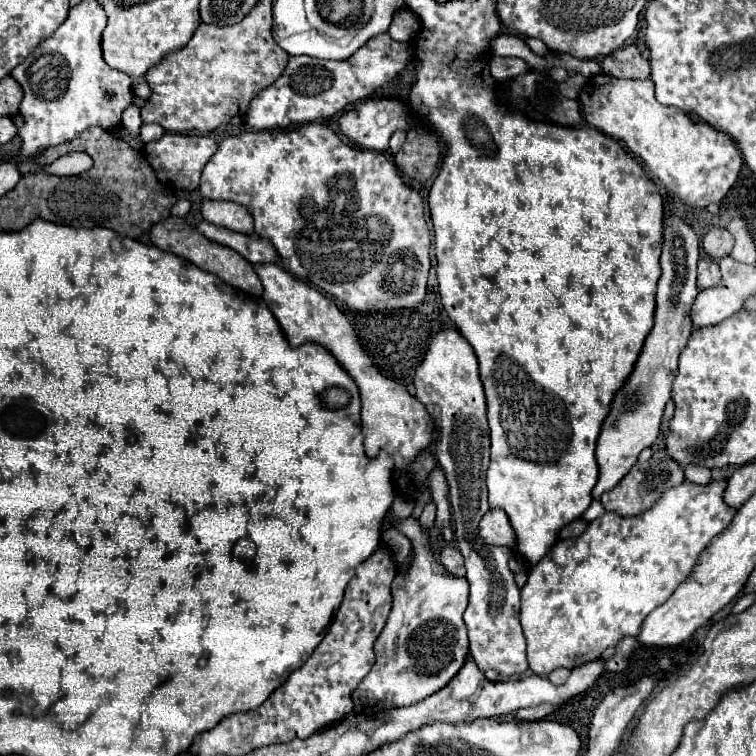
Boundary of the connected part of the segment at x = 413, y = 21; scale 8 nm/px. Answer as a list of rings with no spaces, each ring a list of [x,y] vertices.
[[[401,8],[399,12],[395,12],[393,22],[389,26],[389,34],[395,40],[411,40],[419,30],[421,30],[421,22],[415,16],[415,12],[411,12],[409,8]]]

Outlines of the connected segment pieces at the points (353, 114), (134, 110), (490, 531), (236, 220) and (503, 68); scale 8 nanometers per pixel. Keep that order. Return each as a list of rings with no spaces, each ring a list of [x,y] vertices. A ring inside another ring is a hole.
[[[379,98],[379,100],[367,100],[361,102],[357,106],[353,106],[353,110],[347,110],[341,118],[339,118],[339,126],[341,132],[351,138],[357,146],[365,148],[365,150],[375,150],[375,152],[383,152],[389,146],[389,138],[395,130],[399,128],[409,128],[409,108],[395,100],[395,98]]]
[[[127,106],[125,112],[123,112],[123,118],[121,118],[121,124],[133,134],[137,136],[139,134],[139,128],[143,124],[141,116],[139,116],[139,106]]]
[[[493,508],[487,512],[487,516],[483,516],[483,520],[479,524],[479,536],[489,538],[491,544],[495,544],[495,546],[507,546],[511,550],[515,550],[515,546],[517,546],[517,536],[513,532],[513,526],[511,526],[505,510],[501,510],[501,508]]]
[[[203,200],[201,202],[201,214],[207,222],[227,228],[227,230],[235,230],[235,232],[243,232],[243,234],[253,234],[251,228],[251,214],[235,202],[217,202],[217,200]]]
[[[491,56],[491,60],[489,60],[489,72],[497,82],[507,82],[519,74],[525,74],[527,70],[529,70],[529,66],[519,58]]]

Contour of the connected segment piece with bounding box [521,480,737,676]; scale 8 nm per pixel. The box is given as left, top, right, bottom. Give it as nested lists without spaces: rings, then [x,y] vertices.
[[[713,480],[711,484],[707,486],[699,486],[699,484],[691,484],[691,482],[683,482],[671,490],[667,490],[657,502],[655,502],[655,508],[651,508],[651,512],[645,512],[643,516],[635,516],[631,520],[621,520],[621,516],[611,516],[611,512],[605,512],[599,520],[591,522],[587,526],[587,530],[577,536],[577,538],[571,538],[571,540],[559,540],[551,552],[547,552],[547,556],[543,560],[539,560],[539,564],[531,566],[529,568],[529,578],[527,578],[527,584],[521,588],[521,626],[523,626],[523,634],[525,634],[525,640],[527,640],[527,662],[529,662],[529,670],[533,674],[539,674],[539,676],[547,676],[549,672],[553,672],[555,668],[575,668],[579,664],[585,664],[585,662],[593,662],[593,660],[599,660],[601,658],[601,652],[609,646],[615,646],[623,636],[637,636],[639,634],[639,628],[643,624],[643,620],[647,618],[647,614],[651,610],[655,610],[657,606],[661,606],[673,592],[675,588],[687,578],[687,574],[691,572],[691,568],[695,566],[701,550],[711,542],[713,536],[717,536],[723,528],[727,528],[727,524],[733,520],[735,516],[735,508],[729,508],[725,502],[723,502],[723,492],[725,492],[725,482],[717,482]]]

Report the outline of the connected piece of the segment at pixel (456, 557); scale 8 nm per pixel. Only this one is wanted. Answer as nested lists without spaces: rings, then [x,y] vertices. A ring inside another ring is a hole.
[[[443,548],[441,550],[441,564],[445,566],[447,572],[455,576],[465,576],[465,566],[463,566],[463,556],[457,548]]]

